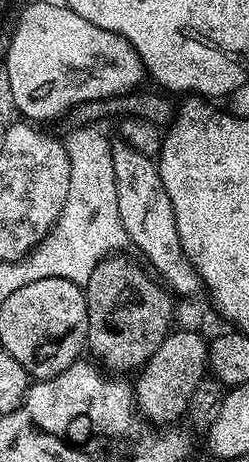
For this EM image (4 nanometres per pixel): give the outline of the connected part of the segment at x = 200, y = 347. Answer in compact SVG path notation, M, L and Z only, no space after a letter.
M170 331L163 346L151 354L135 378L135 395L140 415L154 426L173 426L189 408L201 379L209 367L209 340L199 332Z

